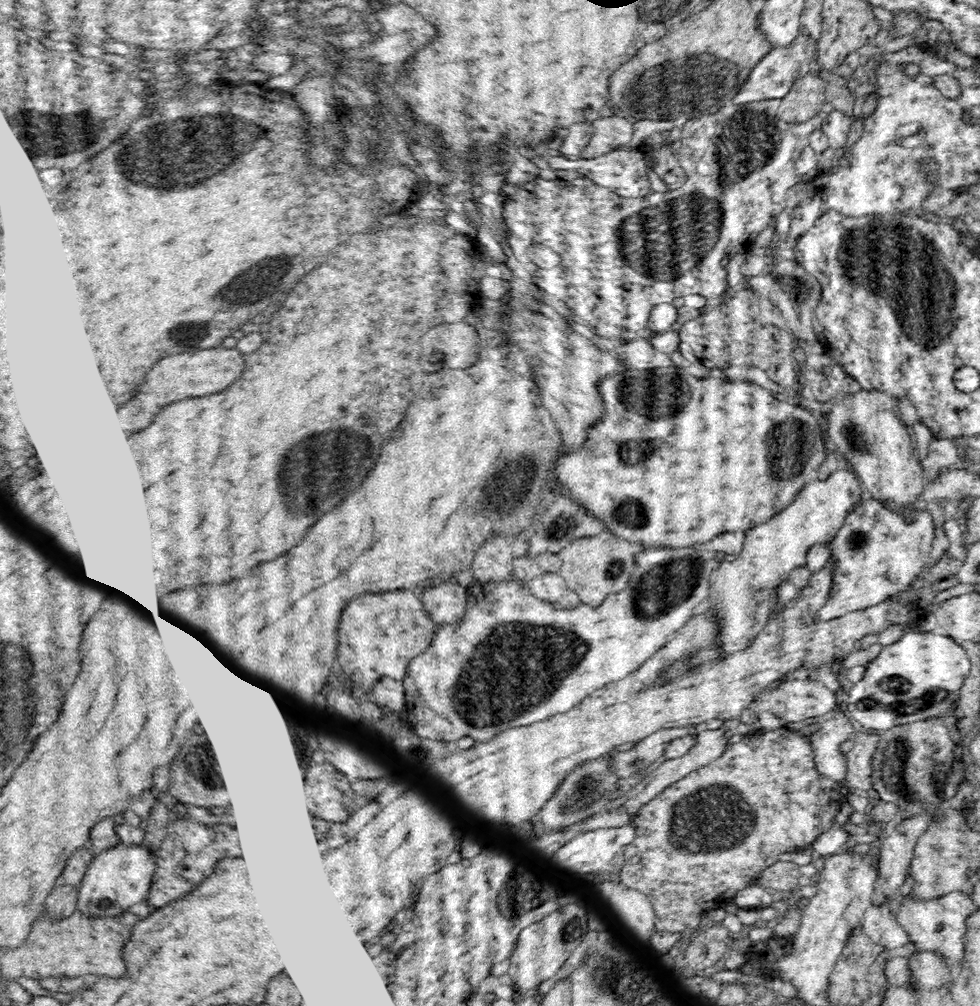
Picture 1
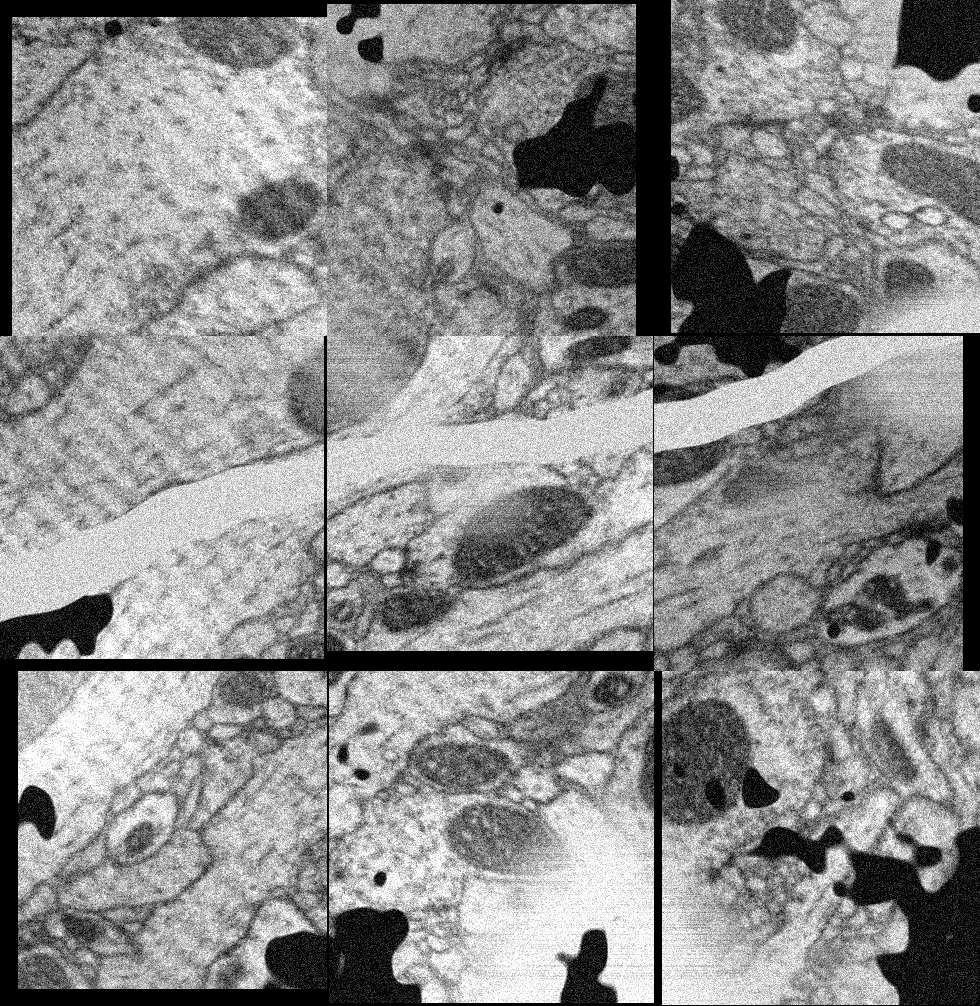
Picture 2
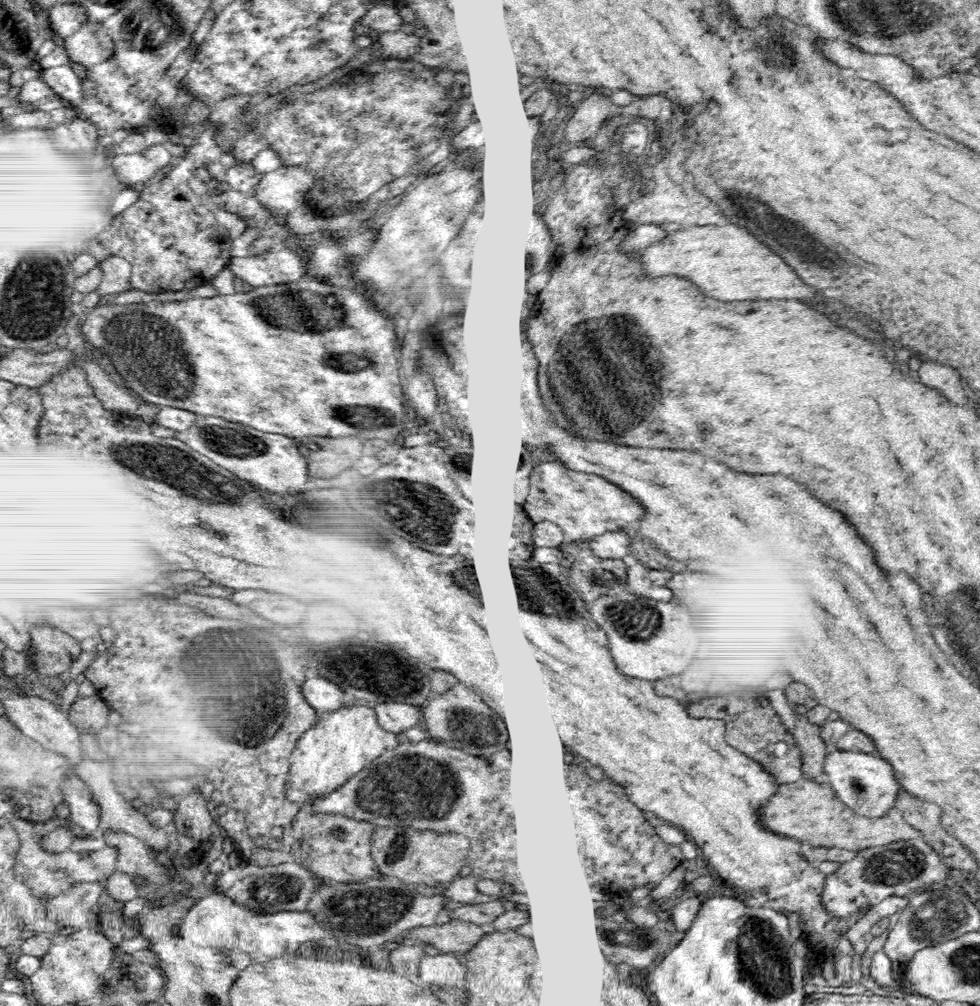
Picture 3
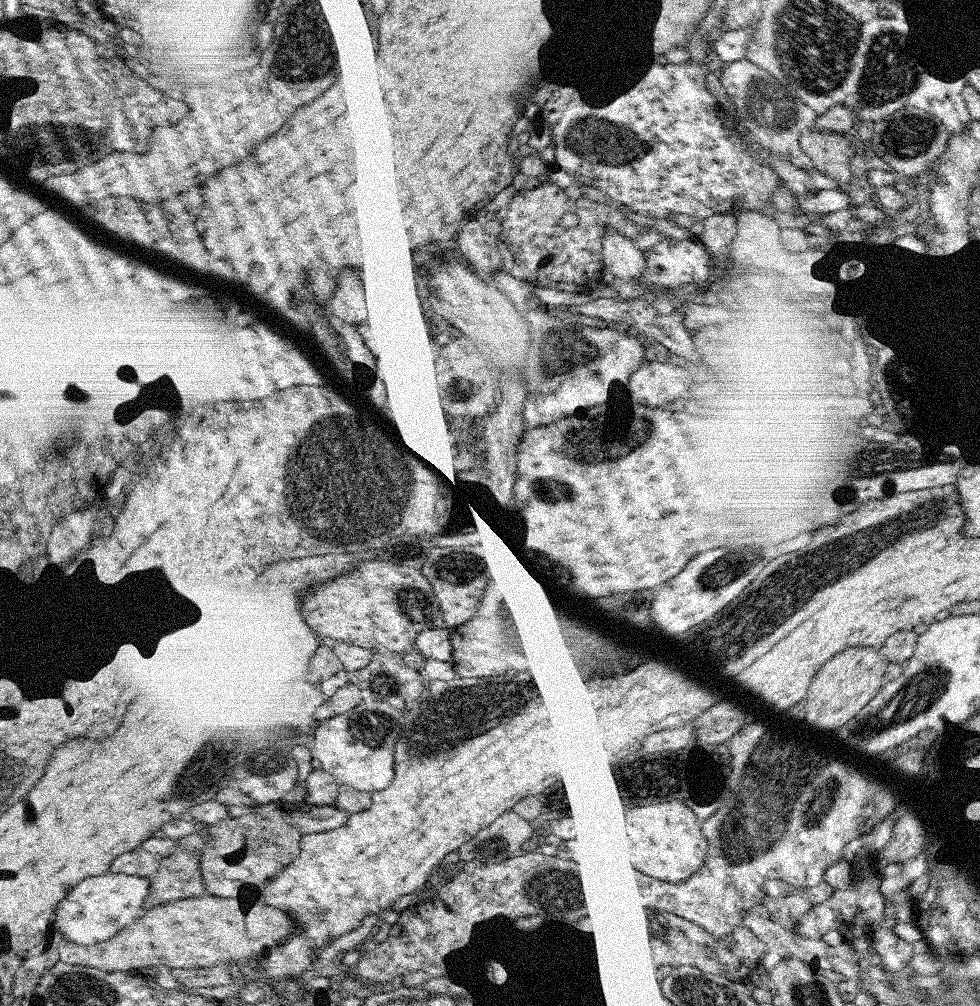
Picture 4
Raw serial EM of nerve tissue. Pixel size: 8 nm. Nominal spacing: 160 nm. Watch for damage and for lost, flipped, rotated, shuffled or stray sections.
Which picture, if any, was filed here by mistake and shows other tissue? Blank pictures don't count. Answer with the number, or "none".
none

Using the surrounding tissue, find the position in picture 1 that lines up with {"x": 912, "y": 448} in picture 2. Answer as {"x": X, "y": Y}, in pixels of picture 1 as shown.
{"x": 882, "y": 554}

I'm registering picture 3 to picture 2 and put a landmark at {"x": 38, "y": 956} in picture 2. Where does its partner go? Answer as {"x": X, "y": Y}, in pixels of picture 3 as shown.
{"x": 940, "y": 884}

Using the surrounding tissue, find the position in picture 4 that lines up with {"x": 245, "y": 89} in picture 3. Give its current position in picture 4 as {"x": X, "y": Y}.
{"x": 672, "y": 177}

